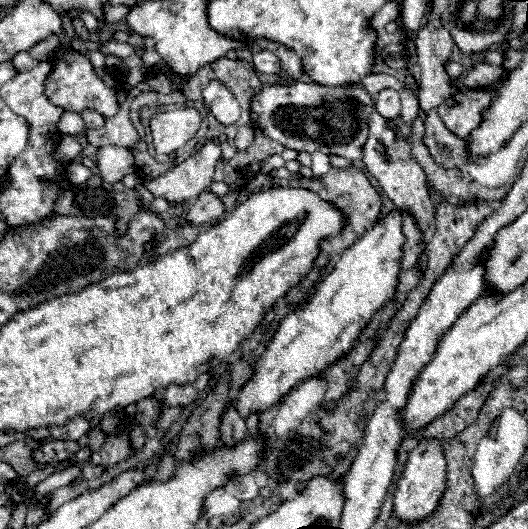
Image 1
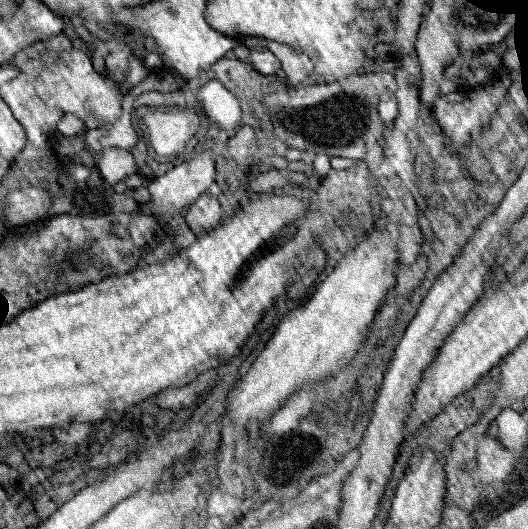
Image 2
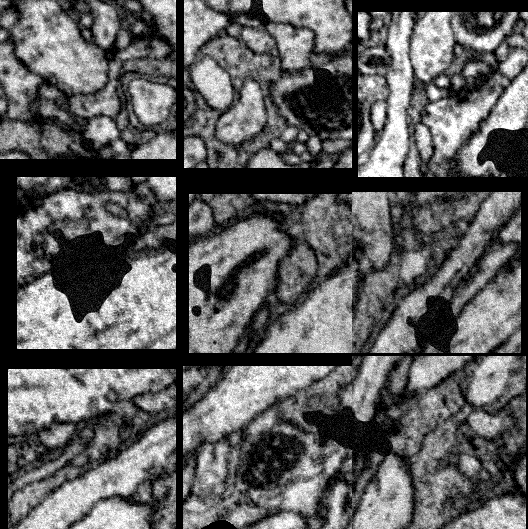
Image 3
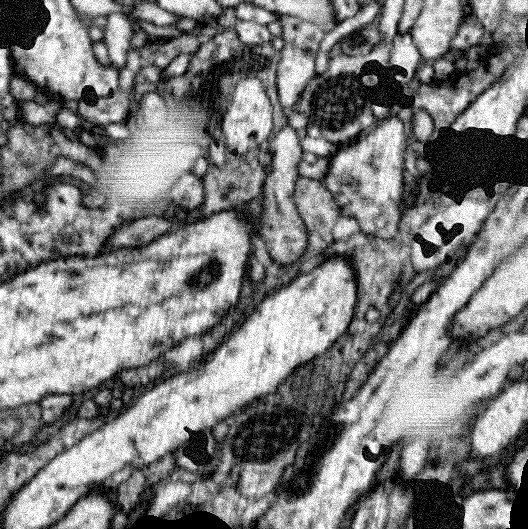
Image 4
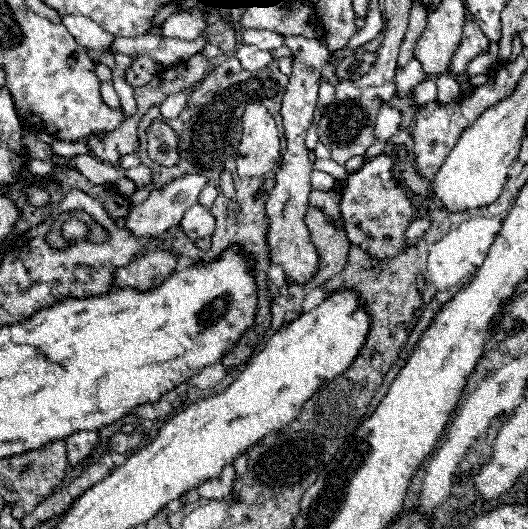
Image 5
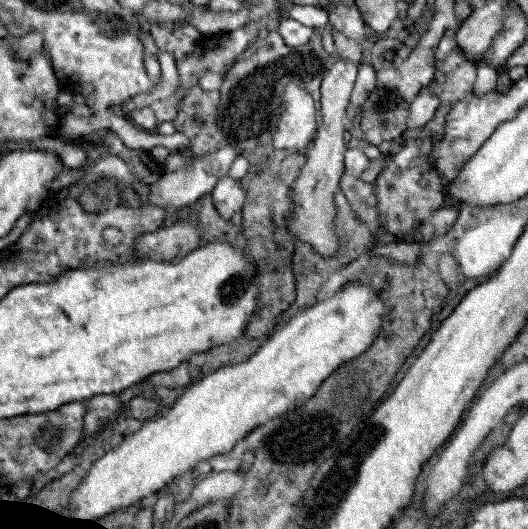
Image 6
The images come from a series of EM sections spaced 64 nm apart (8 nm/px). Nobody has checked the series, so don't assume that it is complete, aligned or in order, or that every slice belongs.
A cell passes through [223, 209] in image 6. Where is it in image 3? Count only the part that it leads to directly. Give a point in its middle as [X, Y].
[197, 222]

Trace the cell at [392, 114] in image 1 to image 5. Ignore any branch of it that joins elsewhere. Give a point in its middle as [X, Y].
[389, 119]

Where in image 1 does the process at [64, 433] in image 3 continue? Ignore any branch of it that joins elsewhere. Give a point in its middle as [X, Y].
[77, 427]

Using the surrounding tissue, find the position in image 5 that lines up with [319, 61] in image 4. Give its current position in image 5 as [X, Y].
[324, 83]

